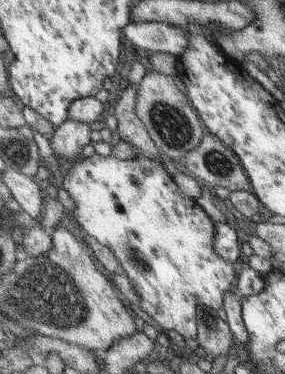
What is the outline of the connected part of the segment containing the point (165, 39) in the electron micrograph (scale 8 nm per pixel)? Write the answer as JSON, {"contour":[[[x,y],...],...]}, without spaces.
{"contour":[[[128,23],[124,27],[124,37],[138,52],[167,53],[177,58],[188,47],[188,35],[185,28],[165,23]]]}

